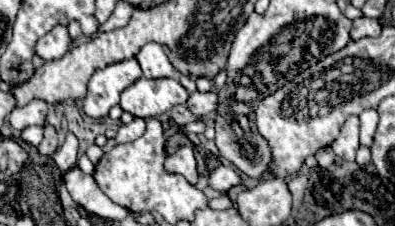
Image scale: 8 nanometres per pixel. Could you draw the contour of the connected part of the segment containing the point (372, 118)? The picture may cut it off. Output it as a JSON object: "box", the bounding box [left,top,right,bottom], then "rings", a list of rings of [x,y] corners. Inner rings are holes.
{"box":[361,110,379,146],"rings":[[[365,110],[361,116],[361,146],[371,146],[373,138],[375,138],[375,130],[377,130],[377,122],[379,122],[379,114],[375,110]]]}

